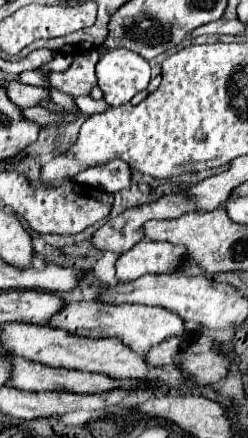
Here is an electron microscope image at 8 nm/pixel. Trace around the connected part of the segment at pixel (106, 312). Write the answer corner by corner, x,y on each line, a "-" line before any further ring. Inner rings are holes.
85,300
69,302
59,314
55,314
55,318
51,318
49,326
63,328
71,334
87,336
87,338
111,338
113,336
113,338
119,338
125,346
129,346
131,350
135,350
139,354
149,352
153,346
159,346
167,338
185,334
183,320
175,312
165,310
163,306
145,306
145,304
111,306
111,304
85,302

